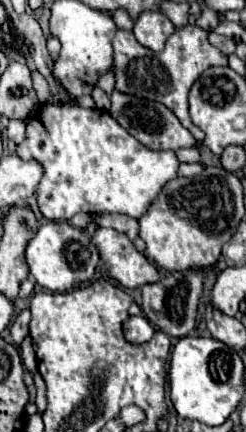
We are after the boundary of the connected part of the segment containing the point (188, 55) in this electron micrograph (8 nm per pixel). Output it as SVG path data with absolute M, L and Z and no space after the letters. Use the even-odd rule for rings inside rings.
M187 24L183 28L175 28L175 32L167 38L167 44L161 52L151 52L149 48L141 46L133 32L117 30L113 40L113 66L117 74L117 90L133 96L141 96L147 100L155 100L165 104L179 120L181 124L195 136L197 148L203 144L203 132L193 126L189 118L187 108L187 94L193 86L193 82L199 78L199 74L213 66L227 66L227 56L209 42L209 32L199 28L197 24Z

